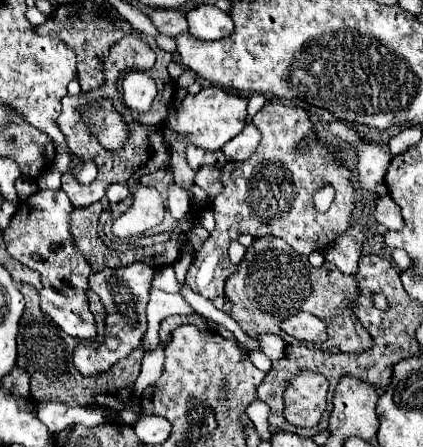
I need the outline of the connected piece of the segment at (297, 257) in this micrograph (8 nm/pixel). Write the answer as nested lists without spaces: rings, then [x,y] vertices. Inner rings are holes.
[[[260,237],[254,241],[254,245],[248,249],[244,261],[238,265],[236,275],[232,275],[226,281],[226,297],[232,303],[230,317],[250,335],[258,337],[260,333],[274,333],[278,335],[278,319],[286,319],[294,315],[294,311],[310,311],[320,319],[328,319],[328,335],[326,351],[330,347],[338,347],[342,353],[362,353],[374,347],[374,339],[364,329],[364,325],[356,319],[356,315],[350,311],[348,301],[356,297],[356,283],[354,277],[342,275],[332,263],[324,263],[322,267],[312,267],[308,259],[300,253],[296,253],[284,239],[280,237]]]

